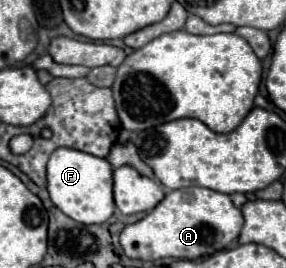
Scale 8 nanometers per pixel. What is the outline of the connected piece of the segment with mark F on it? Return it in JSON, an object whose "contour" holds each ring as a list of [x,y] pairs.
{"contour":[[[57,148],[47,162],[47,192],[51,202],[79,224],[103,224],[115,210],[111,164],[73,148]]]}

